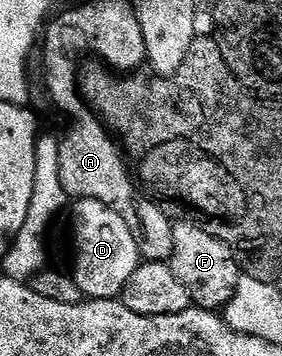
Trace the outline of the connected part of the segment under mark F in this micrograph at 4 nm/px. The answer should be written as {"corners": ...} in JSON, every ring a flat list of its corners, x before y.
{"corners":[[176,220,171,230,173,231,173,249,169,264,173,275,177,275,181,287,189,291,192,306,212,311,226,309,237,291,237,283,241,276,235,251,221,239,209,235,209,231,205,231,192,220]]}

